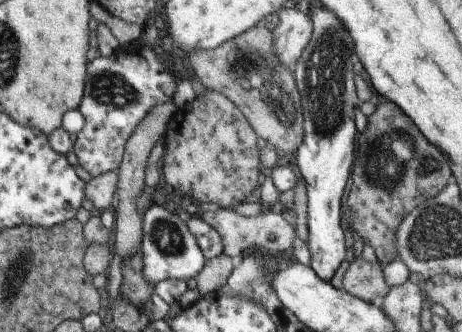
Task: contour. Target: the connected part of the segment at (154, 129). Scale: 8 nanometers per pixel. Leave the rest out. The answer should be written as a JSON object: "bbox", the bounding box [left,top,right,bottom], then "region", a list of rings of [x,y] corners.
{"bbox":[111,102,177,268],"region":[[[165,102],[155,106],[146,118],[138,125],[138,129],[127,140],[124,156],[120,166],[118,167],[118,184],[116,187],[118,205],[115,212],[115,225],[112,231],[111,247],[121,257],[121,268],[123,262],[128,258],[135,256],[140,251],[140,243],[142,240],[142,220],[137,209],[137,198],[141,195],[144,188],[144,173],[147,166],[147,160],[151,149],[158,141],[159,137],[166,132],[167,124],[176,112],[177,107],[173,102]]]}

